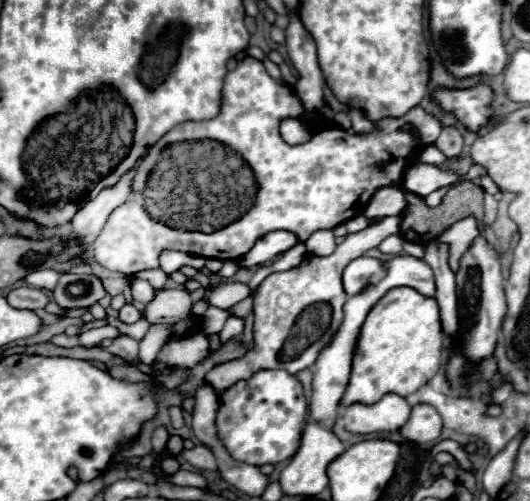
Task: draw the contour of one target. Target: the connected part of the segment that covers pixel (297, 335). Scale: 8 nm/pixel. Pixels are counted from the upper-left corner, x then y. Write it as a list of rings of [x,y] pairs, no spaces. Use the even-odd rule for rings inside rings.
[[[400,215],[384,217],[378,223],[368,225],[360,233],[346,235],[346,239],[336,247],[336,251],[332,255],[328,255],[328,257],[310,257],[310,261],[304,261],[296,269],[268,275],[264,279],[264,283],[258,287],[256,295],[254,295],[254,339],[256,339],[256,347],[252,351],[248,351],[244,357],[234,359],[234,361],[228,361],[228,363],[220,363],[220,365],[216,365],[214,369],[210,369],[206,373],[206,381],[212,383],[212,387],[216,389],[216,393],[220,395],[224,389],[232,387],[236,381],[248,379],[248,377],[252,377],[252,373],[256,373],[260,369],[284,369],[284,371],[296,375],[298,371],[302,371],[306,367],[312,367],[314,361],[316,361],[316,357],[318,357],[318,353],[320,353],[320,349],[324,345],[328,345],[332,333],[336,333],[336,329],[340,327],[340,321],[344,317],[342,305],[346,301],[346,293],[344,293],[344,289],[340,285],[340,273],[344,271],[344,265],[348,265],[348,261],[360,257],[364,251],[368,251],[372,247],[378,247],[378,243],[382,239],[386,239],[388,235],[398,235],[400,233],[400,223],[402,223],[402,217]],[[318,303],[330,305],[332,311],[308,311],[308,309],[312,309]]]

